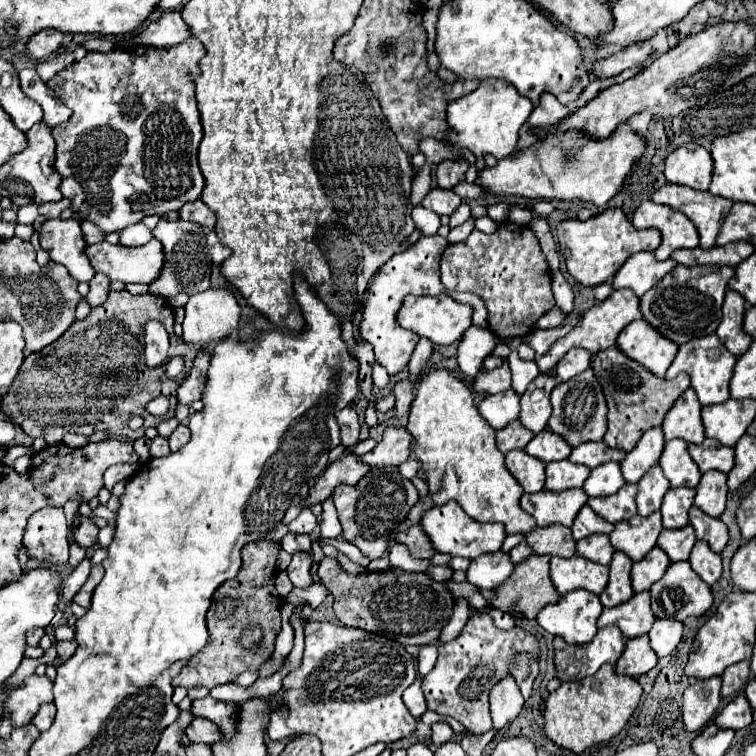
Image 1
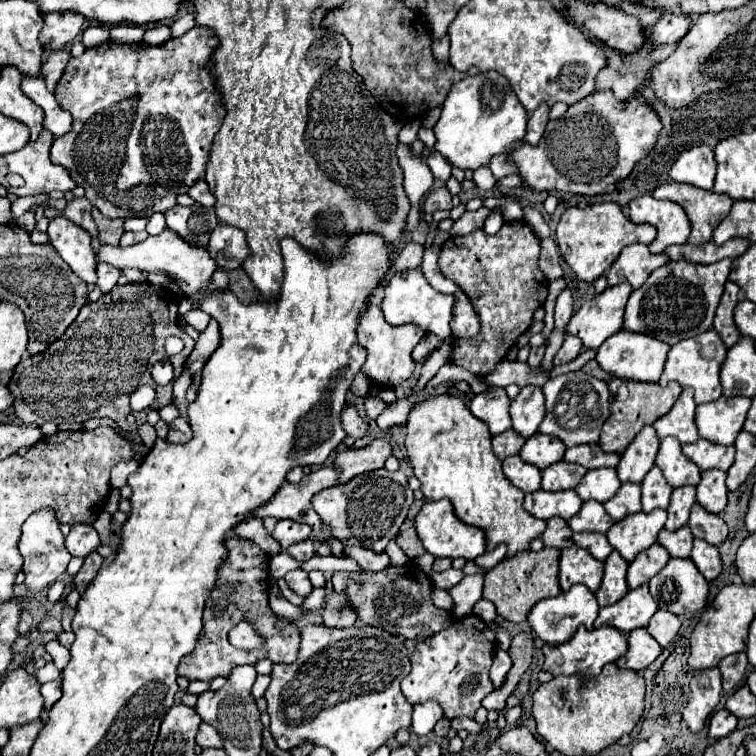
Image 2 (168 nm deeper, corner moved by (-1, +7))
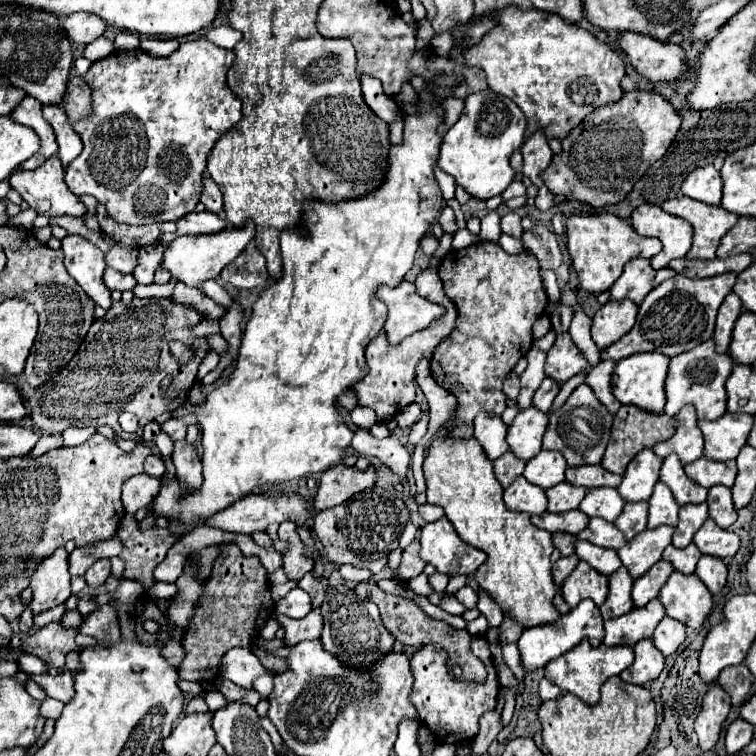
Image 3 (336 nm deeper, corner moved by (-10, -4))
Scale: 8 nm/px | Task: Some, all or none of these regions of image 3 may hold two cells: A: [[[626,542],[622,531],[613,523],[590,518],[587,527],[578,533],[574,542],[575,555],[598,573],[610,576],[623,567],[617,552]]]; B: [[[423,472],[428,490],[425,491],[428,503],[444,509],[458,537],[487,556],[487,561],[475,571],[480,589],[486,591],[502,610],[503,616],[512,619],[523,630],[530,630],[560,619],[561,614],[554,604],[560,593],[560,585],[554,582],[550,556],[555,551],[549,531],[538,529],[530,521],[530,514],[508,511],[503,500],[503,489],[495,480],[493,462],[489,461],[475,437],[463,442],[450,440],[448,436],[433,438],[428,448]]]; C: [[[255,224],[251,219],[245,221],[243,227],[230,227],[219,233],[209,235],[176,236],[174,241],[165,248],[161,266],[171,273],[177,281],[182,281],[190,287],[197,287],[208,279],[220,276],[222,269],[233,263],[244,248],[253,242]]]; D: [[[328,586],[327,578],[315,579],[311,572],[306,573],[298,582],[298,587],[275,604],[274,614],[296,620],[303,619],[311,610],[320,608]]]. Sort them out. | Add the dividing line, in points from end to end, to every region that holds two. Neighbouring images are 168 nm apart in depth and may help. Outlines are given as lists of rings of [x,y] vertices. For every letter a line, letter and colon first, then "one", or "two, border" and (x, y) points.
A: two, border (577, 540), (588, 540), (599, 546), (617, 551)
B: one
C: one
D: two, border (298, 587), (309, 597), (311, 609)

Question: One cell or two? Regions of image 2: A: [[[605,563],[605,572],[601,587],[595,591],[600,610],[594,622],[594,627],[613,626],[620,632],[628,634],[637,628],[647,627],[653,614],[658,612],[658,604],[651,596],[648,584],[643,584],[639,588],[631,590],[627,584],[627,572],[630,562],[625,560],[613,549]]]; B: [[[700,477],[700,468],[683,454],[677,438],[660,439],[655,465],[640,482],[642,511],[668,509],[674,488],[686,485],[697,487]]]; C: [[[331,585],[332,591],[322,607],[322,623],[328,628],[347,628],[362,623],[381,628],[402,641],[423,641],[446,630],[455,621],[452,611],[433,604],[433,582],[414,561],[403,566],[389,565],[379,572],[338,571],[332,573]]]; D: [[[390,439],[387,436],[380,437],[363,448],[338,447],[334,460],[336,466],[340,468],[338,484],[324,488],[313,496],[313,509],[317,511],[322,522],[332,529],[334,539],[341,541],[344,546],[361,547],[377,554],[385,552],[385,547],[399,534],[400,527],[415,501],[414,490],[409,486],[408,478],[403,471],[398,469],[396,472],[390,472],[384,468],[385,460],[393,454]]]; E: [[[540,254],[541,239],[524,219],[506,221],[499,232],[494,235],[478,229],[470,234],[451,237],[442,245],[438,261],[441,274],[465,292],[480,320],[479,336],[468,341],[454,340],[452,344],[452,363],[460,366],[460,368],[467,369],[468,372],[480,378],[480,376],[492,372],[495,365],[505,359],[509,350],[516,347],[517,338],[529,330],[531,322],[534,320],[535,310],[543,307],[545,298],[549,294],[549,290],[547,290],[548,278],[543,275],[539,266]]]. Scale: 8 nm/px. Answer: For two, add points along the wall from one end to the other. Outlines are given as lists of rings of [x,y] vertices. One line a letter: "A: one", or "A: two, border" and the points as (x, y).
A: two, border (629, 588), (614, 603), (600, 607)
B: two, border (655, 464), (663, 477), (673, 489)
C: two, border (332, 591), (339, 592), (347, 600), (347, 604), (354, 612), (358, 622)
D: two, border (383, 468), (365, 471), (354, 475), (344, 482), (338, 483)
E: one

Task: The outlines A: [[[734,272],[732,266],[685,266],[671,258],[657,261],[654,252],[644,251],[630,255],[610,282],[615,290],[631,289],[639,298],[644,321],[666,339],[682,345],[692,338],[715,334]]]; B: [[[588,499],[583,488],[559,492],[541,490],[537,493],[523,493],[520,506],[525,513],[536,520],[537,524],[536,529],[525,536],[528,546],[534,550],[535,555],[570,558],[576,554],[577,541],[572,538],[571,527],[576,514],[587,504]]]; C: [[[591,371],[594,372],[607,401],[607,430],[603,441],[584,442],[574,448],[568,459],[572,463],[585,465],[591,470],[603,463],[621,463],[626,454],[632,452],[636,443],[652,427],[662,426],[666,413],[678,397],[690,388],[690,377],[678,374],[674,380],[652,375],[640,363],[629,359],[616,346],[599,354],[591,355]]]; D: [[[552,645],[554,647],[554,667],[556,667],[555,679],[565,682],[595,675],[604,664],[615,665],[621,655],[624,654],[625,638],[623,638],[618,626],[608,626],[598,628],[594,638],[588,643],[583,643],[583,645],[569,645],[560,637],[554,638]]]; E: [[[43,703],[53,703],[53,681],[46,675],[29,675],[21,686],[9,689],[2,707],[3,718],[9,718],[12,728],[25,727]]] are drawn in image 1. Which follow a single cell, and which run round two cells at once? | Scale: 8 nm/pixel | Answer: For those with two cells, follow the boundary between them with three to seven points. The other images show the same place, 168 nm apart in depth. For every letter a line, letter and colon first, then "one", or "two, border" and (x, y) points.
A: two, border (676, 263), (654, 286), (638, 297)
B: two, border (537, 526), (543, 527), (558, 523), (570, 528)
C: two, border (603, 441), (610, 447), (619, 448), (626, 453)
D: one
E: one

